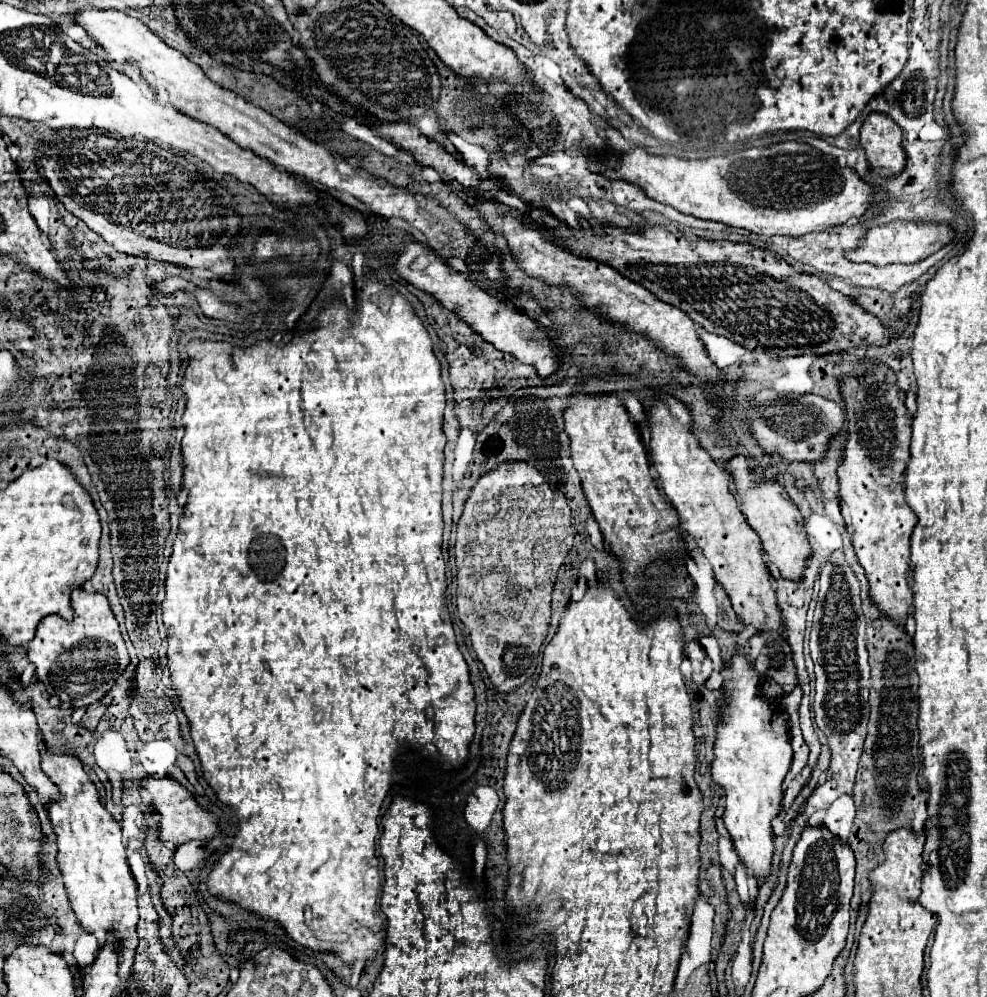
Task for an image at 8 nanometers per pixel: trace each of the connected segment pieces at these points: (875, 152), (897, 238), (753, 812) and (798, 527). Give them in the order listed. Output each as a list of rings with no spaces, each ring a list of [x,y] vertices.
[[[871,113],[861,125],[861,145],[867,153],[871,169],[893,179],[905,167],[905,151],[901,147],[901,127],[883,113]]]
[[[891,221],[887,225],[877,225],[869,229],[861,241],[857,241],[855,249],[849,249],[845,257],[853,263],[871,263],[877,267],[889,265],[889,263],[917,263],[931,253],[939,251],[941,247],[949,245],[955,237],[955,231],[951,225],[941,223],[919,223],[919,221]]]
[[[735,655],[729,669],[721,671],[723,675],[723,699],[725,707],[721,709],[721,725],[717,725],[715,741],[715,761],[713,761],[713,779],[725,789],[725,825],[733,839],[735,851],[761,885],[771,875],[773,861],[773,829],[771,821],[779,815],[783,803],[781,783],[791,767],[791,743],[787,721],[775,703],[761,695],[761,681],[755,667],[743,657]]]
[[[747,457],[731,459],[729,467],[731,467],[731,473],[733,473],[737,495],[741,499],[741,511],[745,513],[749,527],[755,529],[755,533],[761,537],[763,551],[767,553],[769,561],[773,565],[777,565],[783,579],[801,581],[805,563],[811,557],[811,545],[807,541],[807,533],[805,533],[803,517],[801,517],[799,509],[795,507],[795,503],[787,495],[787,491],[779,483],[775,483],[775,481],[773,483],[757,481],[757,477],[761,477],[761,471],[751,473],[747,469],[749,467]]]

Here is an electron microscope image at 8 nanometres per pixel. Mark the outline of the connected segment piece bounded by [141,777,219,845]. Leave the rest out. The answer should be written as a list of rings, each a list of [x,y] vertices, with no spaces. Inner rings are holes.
[[[145,777],[141,781],[141,787],[151,795],[153,811],[161,815],[161,819],[159,819],[159,839],[161,841],[171,841],[175,845],[183,845],[183,843],[193,841],[193,839],[207,841],[207,839],[211,839],[213,835],[219,833],[215,815],[203,811],[197,805],[197,801],[191,797],[191,793],[183,785],[179,785],[175,779]]]

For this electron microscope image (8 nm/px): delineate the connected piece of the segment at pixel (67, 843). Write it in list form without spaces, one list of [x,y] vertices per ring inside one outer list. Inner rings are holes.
[[[41,749],[41,765],[45,775],[57,785],[61,799],[49,805],[49,819],[57,835],[57,863],[63,875],[65,891],[69,895],[71,909],[77,923],[93,933],[99,941],[99,949],[113,935],[119,943],[119,977],[129,981],[133,973],[135,949],[137,949],[137,883],[129,871],[125,845],[121,839],[121,825],[109,815],[101,805],[95,785],[89,781],[81,761],[71,753],[53,753],[51,749]]]

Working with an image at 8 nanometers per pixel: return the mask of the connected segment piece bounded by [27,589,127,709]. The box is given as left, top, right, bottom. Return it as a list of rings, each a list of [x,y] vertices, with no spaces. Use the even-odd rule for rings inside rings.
[[[75,589],[71,593],[71,607],[75,611],[71,623],[63,621],[57,615],[49,615],[45,617],[45,621],[41,621],[33,641],[29,643],[27,657],[35,665],[37,679],[45,685],[49,695],[53,695],[53,689],[67,689],[69,695],[53,697],[57,697],[61,703],[69,703],[71,709],[81,709],[93,705],[105,695],[103,659],[93,659],[93,649],[101,649],[101,641],[109,641],[109,645],[105,645],[109,653],[127,657],[127,647],[121,637],[119,623],[103,593],[87,593],[83,589]]]

